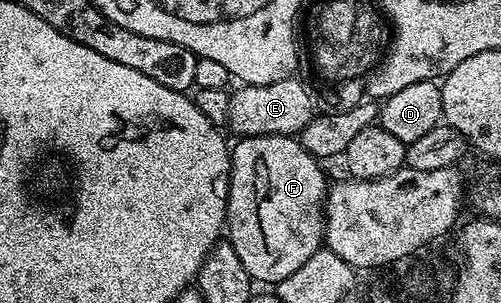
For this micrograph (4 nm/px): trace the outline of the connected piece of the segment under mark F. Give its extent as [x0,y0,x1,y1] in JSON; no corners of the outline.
[225,136,329,286]

